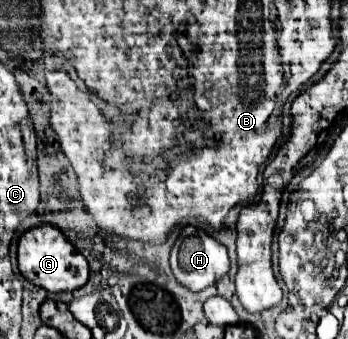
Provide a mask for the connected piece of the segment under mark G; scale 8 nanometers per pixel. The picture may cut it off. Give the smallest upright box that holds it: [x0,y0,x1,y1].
[18,224,88,292]

